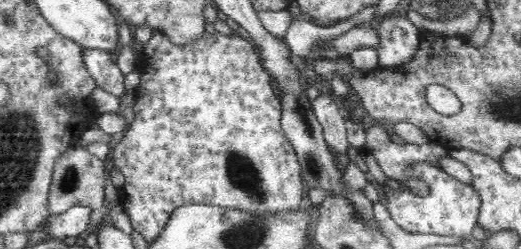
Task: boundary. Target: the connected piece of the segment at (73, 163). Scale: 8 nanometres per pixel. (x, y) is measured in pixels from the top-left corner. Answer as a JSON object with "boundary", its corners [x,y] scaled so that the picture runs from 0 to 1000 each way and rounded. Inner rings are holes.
{"boundary":[[[148,582],[113,631],[104,663],[104,699],[92,783],[92,851],[109,863],[138,839],[144,823],[171,827],[175,847],[198,827],[202,807],[202,663],[200,647],[167,606],[167,594]]]}

